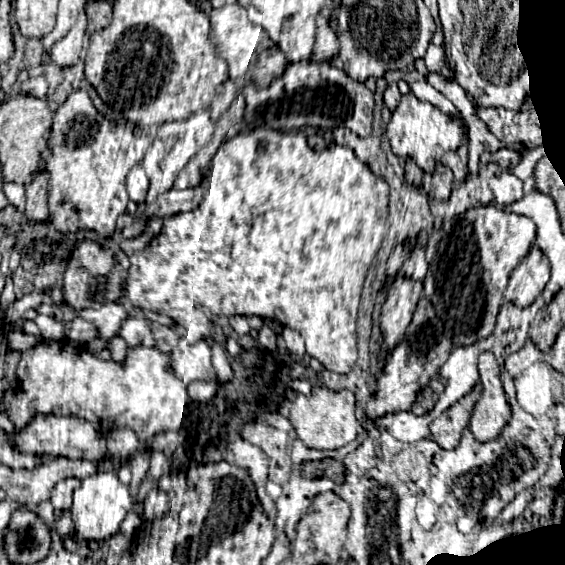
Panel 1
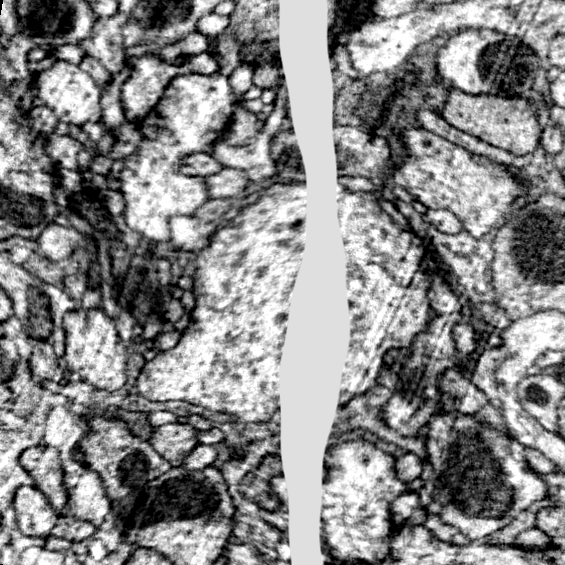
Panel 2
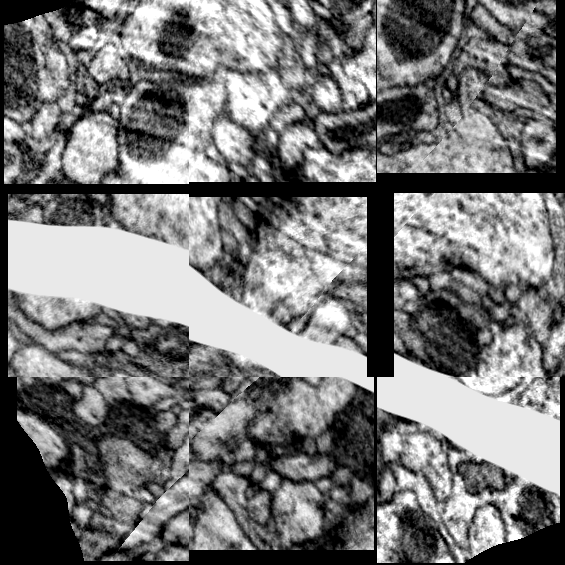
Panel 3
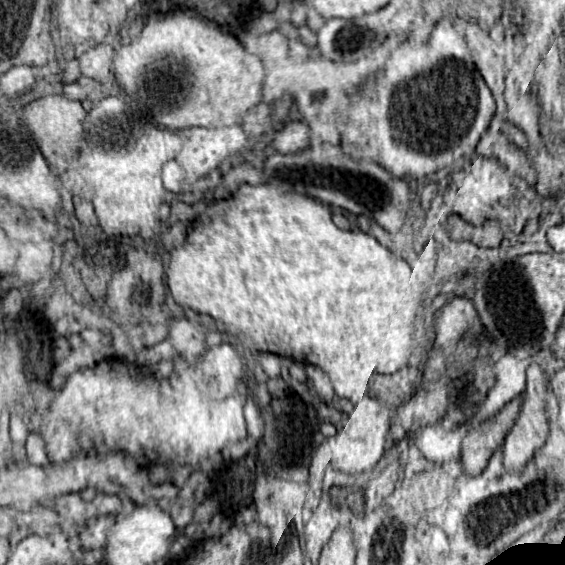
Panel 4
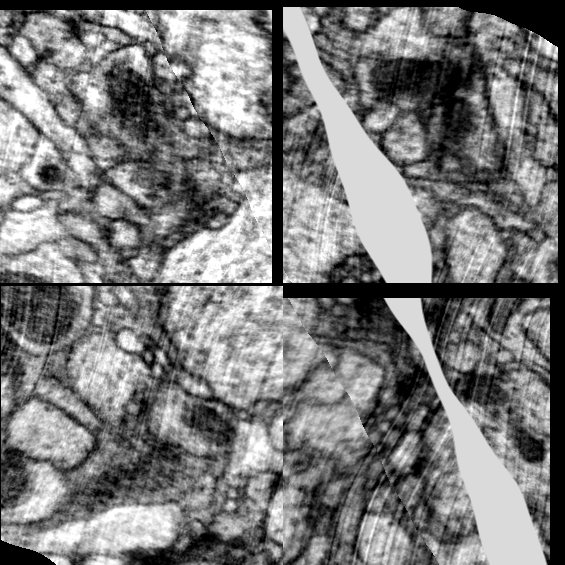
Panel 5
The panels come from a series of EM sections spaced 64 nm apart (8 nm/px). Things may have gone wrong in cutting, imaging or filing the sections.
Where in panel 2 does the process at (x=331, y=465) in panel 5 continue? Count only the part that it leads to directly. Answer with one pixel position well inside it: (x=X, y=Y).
(x=201, y=165)

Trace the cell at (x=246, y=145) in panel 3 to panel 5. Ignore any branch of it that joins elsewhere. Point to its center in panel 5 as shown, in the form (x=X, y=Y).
(x=127, y=340)

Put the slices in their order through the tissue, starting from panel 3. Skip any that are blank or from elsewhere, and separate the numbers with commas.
3, 4, 1, 2, 5

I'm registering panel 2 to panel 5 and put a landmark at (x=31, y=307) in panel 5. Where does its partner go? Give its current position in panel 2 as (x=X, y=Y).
(x=558, y=242)

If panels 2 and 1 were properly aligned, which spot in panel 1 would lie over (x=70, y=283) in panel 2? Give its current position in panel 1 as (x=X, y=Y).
(x=281, y=441)

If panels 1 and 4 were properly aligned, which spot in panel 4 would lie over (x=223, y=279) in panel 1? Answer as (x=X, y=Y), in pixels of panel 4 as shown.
(x=255, y=308)

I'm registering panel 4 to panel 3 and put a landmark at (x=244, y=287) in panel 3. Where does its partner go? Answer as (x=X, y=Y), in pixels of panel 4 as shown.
(x=175, y=266)

